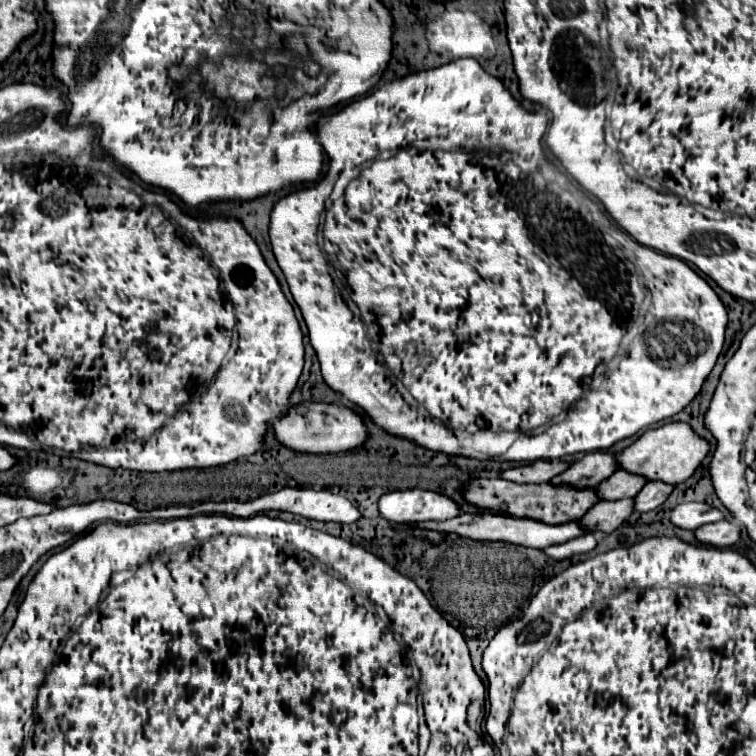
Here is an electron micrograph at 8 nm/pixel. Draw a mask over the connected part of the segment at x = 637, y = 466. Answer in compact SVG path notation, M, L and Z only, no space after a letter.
M670 422L658 428L646 430L632 446L628 446L620 456L620 468L642 474L648 480L662 480L668 484L680 484L688 480L694 470L702 464L702 460L710 452L710 442L694 432L694 428L686 422Z

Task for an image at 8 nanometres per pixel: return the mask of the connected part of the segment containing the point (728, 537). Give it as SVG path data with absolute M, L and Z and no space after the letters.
M728 520L704 524L704 526L696 528L694 534L702 544L718 546L718 548L728 548L728 546L734 546L736 542L740 542L740 526L734 522L728 522Z

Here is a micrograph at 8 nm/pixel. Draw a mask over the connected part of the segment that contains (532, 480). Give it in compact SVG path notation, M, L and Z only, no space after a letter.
M536 460L532 464L516 466L506 472L502 472L502 478L518 482L518 484L540 484L540 482L550 482L558 474L562 474L570 464L562 460Z

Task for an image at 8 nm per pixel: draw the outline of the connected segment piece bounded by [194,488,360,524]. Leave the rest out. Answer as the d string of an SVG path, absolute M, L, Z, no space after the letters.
M282 488L274 494L266 494L260 496L256 500L248 500L248 502L204 502L194 506L194 514L230 514L230 516L254 516L258 512L266 512L266 510L282 510L282 512L292 512L310 520L320 520L320 522L340 522L340 524L352 524L356 520L360 520L360 512L342 496L330 494L326 490L312 490L312 488Z

